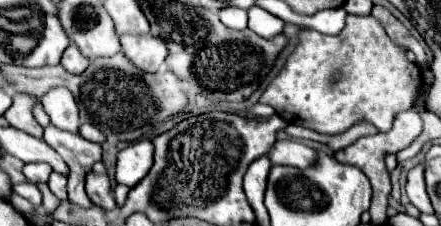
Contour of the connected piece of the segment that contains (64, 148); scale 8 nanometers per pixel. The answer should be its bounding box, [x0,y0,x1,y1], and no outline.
[43,124,101,208]

